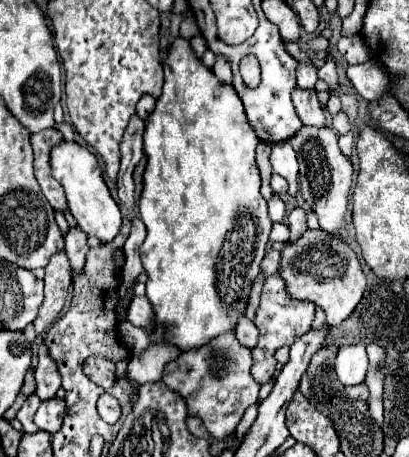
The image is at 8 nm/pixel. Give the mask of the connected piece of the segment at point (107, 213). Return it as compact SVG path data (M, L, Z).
M62 140L60 144L56 144L50 150L50 166L52 166L52 176L62 184L66 200L68 200L68 208L72 212L72 216L76 218L78 226L88 234L88 236L96 236L102 242L112 242L114 236L120 230L122 224L122 214L118 204L112 200L110 190L104 182L102 176L102 168L98 166L96 156L80 146L78 142L68 142Z

